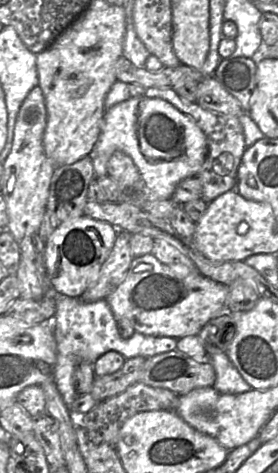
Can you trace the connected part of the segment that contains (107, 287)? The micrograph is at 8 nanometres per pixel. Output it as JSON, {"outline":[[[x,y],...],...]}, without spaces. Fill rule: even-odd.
{"outline":[[[119,230],[114,246],[104,262],[98,280],[79,297],[85,303],[106,298],[123,282],[134,257],[130,248],[131,234]]]}

